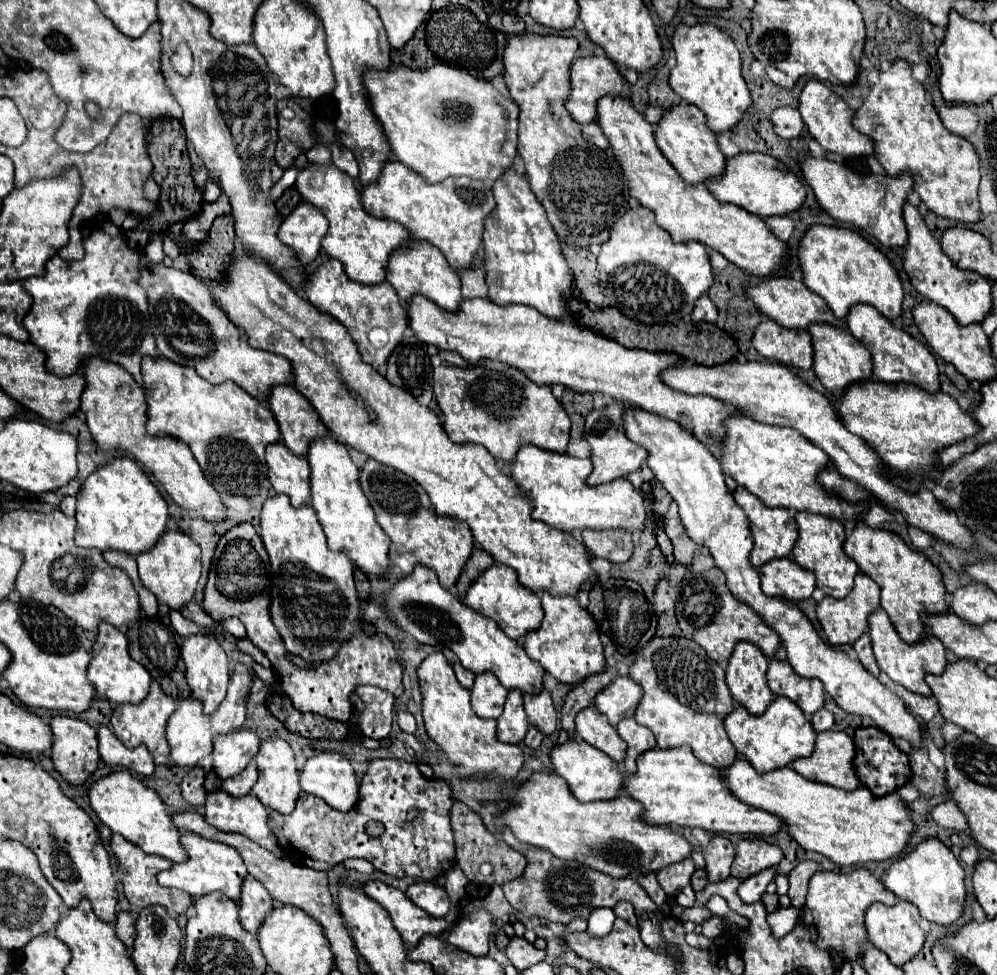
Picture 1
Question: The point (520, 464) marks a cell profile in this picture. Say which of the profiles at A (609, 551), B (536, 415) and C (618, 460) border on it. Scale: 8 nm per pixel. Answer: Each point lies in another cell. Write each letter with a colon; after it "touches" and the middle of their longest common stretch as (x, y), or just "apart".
A: touches (609, 528)
B: touches (536, 447)
C: touches (601, 483)

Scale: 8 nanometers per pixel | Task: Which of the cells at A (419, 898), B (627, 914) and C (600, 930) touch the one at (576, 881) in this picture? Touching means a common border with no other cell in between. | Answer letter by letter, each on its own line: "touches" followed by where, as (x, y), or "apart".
A: apart
B: touches (633, 909)
C: touches (597, 907)

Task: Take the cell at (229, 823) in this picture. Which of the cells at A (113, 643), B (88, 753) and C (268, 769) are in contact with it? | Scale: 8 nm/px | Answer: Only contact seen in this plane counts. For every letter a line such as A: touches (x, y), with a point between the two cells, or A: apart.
A: apart
B: apart
C: touches (261, 801)

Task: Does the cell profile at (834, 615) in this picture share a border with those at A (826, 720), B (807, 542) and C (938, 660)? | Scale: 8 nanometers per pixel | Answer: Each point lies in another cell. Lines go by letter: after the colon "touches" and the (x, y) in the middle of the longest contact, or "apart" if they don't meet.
A: apart
B: touches (848, 592)
C: touches (868, 619)

